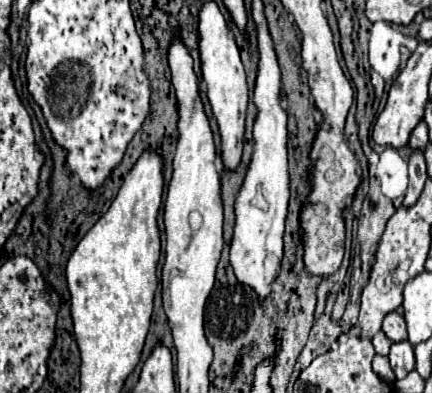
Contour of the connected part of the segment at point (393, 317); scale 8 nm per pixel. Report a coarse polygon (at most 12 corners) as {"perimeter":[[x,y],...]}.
{"perimeter":[[389,313],[383,331],[395,343],[407,341],[407,323]]}

